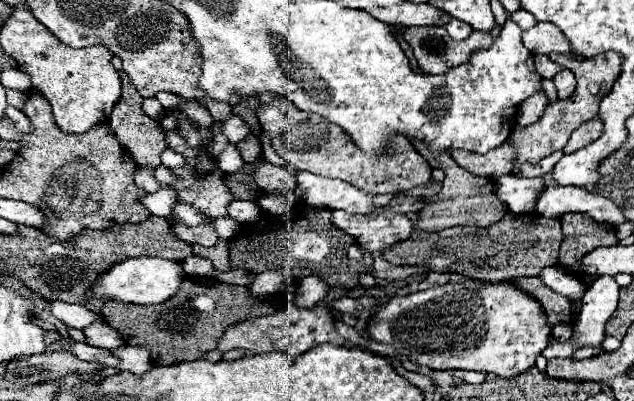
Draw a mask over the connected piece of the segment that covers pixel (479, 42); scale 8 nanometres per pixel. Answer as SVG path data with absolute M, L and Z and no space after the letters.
M411 26L405 30L403 38L425 74L447 72L467 62L475 50L489 48L495 40L491 32L473 32L467 40L455 42L447 30L439 26Z

